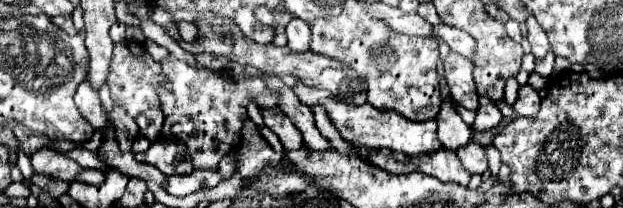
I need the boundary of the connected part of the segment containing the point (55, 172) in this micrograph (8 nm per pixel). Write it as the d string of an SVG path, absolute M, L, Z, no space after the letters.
M40 148L36 154L32 154L32 168L38 174L48 174L52 178L60 178L66 182L82 180L86 184L100 186L104 182L106 172L104 170L94 170L94 168L82 168L78 162L68 158L62 152L56 152L52 148Z

